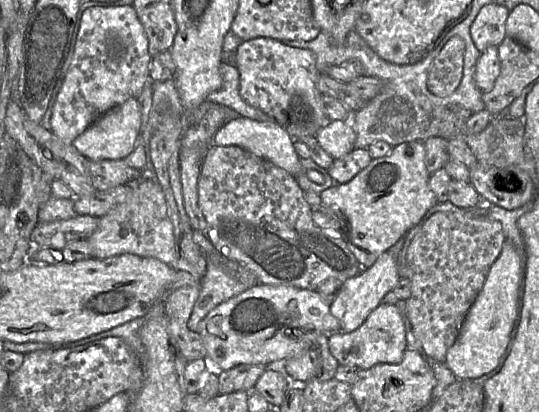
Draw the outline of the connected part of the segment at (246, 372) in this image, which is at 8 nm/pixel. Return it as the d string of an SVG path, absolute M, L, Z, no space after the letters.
M245 364L222 370L218 374L220 394L254 391L258 379L266 369L267 367L262 364Z

